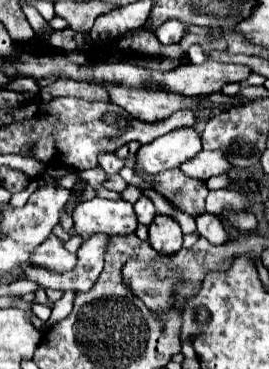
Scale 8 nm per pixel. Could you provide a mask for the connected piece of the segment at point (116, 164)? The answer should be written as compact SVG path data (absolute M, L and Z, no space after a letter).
M102 153L102 155L98 157L98 163L100 163L100 167L102 167L108 175L114 175L114 173L118 173L118 171L124 167L124 161L122 161L120 157L116 157L114 153Z

